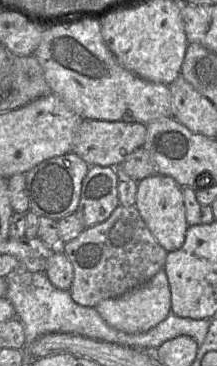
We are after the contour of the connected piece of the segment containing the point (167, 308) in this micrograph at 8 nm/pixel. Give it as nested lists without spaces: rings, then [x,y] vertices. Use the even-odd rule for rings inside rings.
[[[161,269],[144,284],[99,302],[95,309],[112,328],[130,334],[143,333],[162,322],[171,313],[171,292],[167,274]]]

